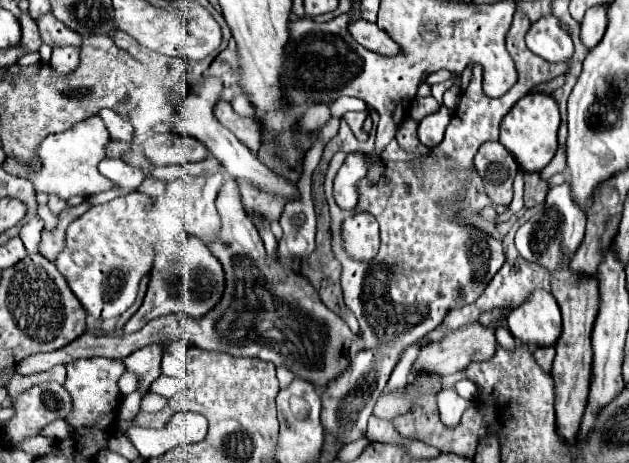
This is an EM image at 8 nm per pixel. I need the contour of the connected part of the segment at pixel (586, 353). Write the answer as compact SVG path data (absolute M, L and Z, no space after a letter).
M569 263L557 269L557 273L551 277L551 293L555 295L559 309L563 313L563 331L557 339L557 355L553 361L553 379L557 389L555 399L555 413L557 413L557 427L559 433L565 439L573 439L573 435L579 431L581 417L587 405L587 393L589 393L589 379L591 379L591 361L593 361L593 349L591 349L591 333L593 323L599 313L601 297L599 287L595 279L573 279L573 273L569 271Z

